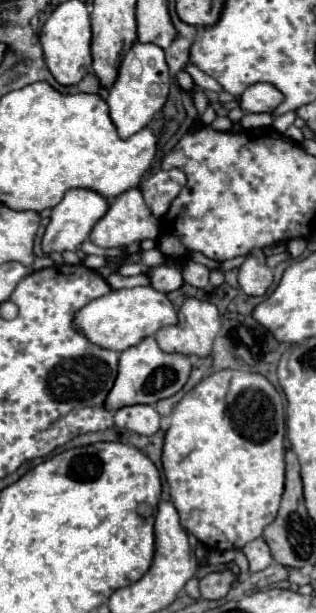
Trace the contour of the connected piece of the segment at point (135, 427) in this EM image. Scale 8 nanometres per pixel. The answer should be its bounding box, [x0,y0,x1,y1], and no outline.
[114,405,160,435]

